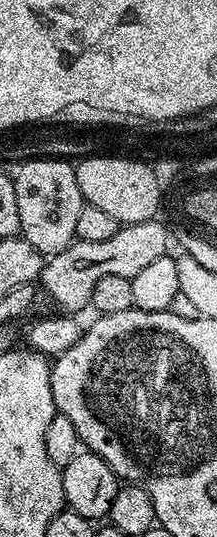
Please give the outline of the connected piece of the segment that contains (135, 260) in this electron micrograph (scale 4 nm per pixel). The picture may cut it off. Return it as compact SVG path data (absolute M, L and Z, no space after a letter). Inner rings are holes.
M156 217L146 219L140 223L129 223L120 226L109 241L76 241L69 249L50 256L44 262L41 276L41 287L47 295L56 303L58 310L63 313L79 313L84 306L90 304L93 297L93 289L101 277L125 277L131 280L146 269L157 257L168 254L169 248L165 245L166 239L172 234L168 224Z

